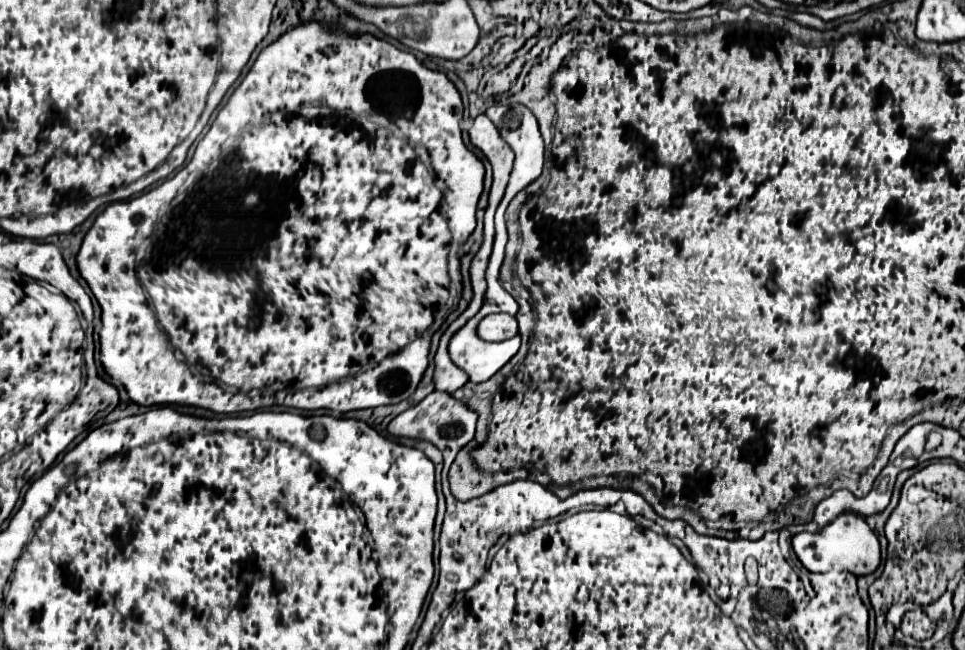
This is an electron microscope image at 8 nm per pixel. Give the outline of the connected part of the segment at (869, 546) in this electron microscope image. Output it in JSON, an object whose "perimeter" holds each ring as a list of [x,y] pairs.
{"perimeter":[[[842,513],[832,523],[828,523],[824,529],[818,531],[812,547],[806,547],[806,553],[812,553],[812,555],[802,555],[802,539],[792,539],[792,547],[808,571],[838,569],[838,573],[852,573],[856,577],[862,577],[862,575],[874,573],[880,565],[878,537],[868,527],[866,519],[854,513]]]}

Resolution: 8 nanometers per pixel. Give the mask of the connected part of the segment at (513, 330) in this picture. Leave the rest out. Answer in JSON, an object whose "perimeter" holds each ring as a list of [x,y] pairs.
{"perimeter":[[[508,313],[488,315],[478,325],[478,335],[486,341],[506,341],[518,335],[518,321]]]}

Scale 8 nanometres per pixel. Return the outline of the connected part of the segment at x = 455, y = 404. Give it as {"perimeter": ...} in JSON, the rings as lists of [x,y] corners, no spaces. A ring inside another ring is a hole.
{"perimeter":[[[434,391],[416,407],[410,407],[408,411],[394,417],[388,425],[388,431],[398,437],[412,437],[412,439],[424,439],[424,441],[434,443],[444,455],[444,467],[448,467],[448,455],[452,455],[452,461],[454,461],[456,453],[474,439],[476,419],[478,415],[472,409],[468,409],[464,401],[458,401],[448,393]]]}

